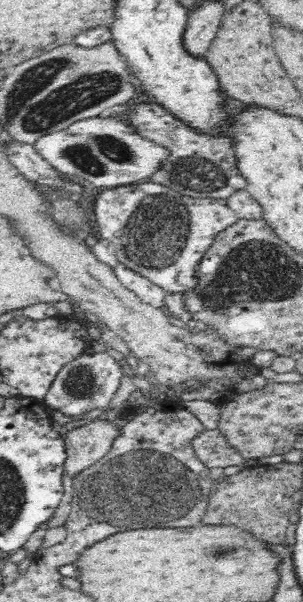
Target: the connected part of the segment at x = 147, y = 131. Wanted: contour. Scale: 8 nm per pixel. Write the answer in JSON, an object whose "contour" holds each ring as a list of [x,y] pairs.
{"contour":[[[137,103],[130,107],[129,117],[122,115],[122,112],[121,116],[125,116],[125,120],[131,122],[139,134],[172,150],[172,157],[167,164],[151,175],[148,181],[155,181],[175,193],[199,199],[227,199],[235,192],[246,189],[247,178],[239,170],[238,156],[231,138],[227,141],[227,137],[208,137],[196,133],[157,103]]]}

